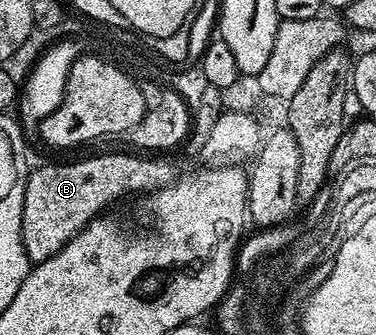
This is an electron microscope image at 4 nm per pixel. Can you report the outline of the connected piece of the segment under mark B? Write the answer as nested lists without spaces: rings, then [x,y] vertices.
[[[128,152],[101,153],[98,157],[85,157],[66,165],[41,165],[26,176],[21,238],[30,262],[51,259],[51,255],[62,249],[89,221],[106,212],[112,201],[156,191],[177,180],[179,170],[171,162]]]

